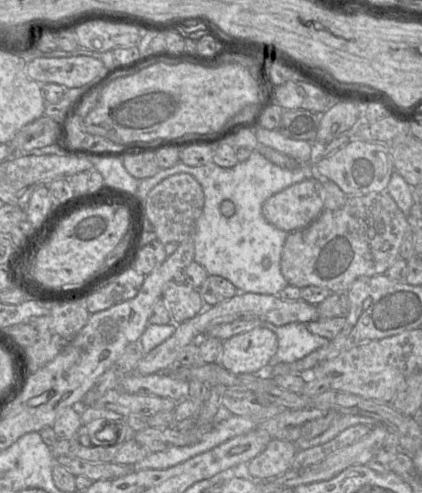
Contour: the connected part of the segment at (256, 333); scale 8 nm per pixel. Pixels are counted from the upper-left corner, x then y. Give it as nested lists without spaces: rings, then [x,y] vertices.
[[[258,327],[223,341],[219,364],[234,374],[259,374],[268,369],[271,358],[278,350],[276,335],[268,328]]]

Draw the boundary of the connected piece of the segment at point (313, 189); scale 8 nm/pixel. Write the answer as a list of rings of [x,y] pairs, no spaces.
[[[309,178],[268,198],[262,213],[265,219],[287,233],[307,227],[324,211],[322,182]]]

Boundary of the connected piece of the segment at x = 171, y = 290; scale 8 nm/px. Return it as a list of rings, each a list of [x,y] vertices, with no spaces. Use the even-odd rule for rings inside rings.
[[[173,281],[165,286],[162,301],[173,324],[181,324],[195,317],[205,308],[198,289],[186,284],[177,284]]]

